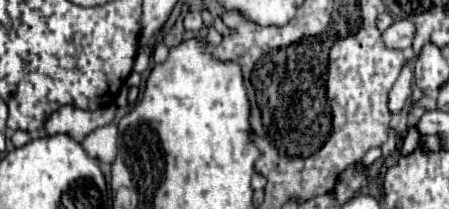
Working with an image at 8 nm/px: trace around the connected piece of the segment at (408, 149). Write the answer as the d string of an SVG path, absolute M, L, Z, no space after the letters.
M411 129L411 131L407 133L407 137L405 137L405 141L403 141L403 149L401 149L401 155L405 157L405 155L413 153L413 151L417 149L417 145L419 145L419 133L417 133L417 129Z

